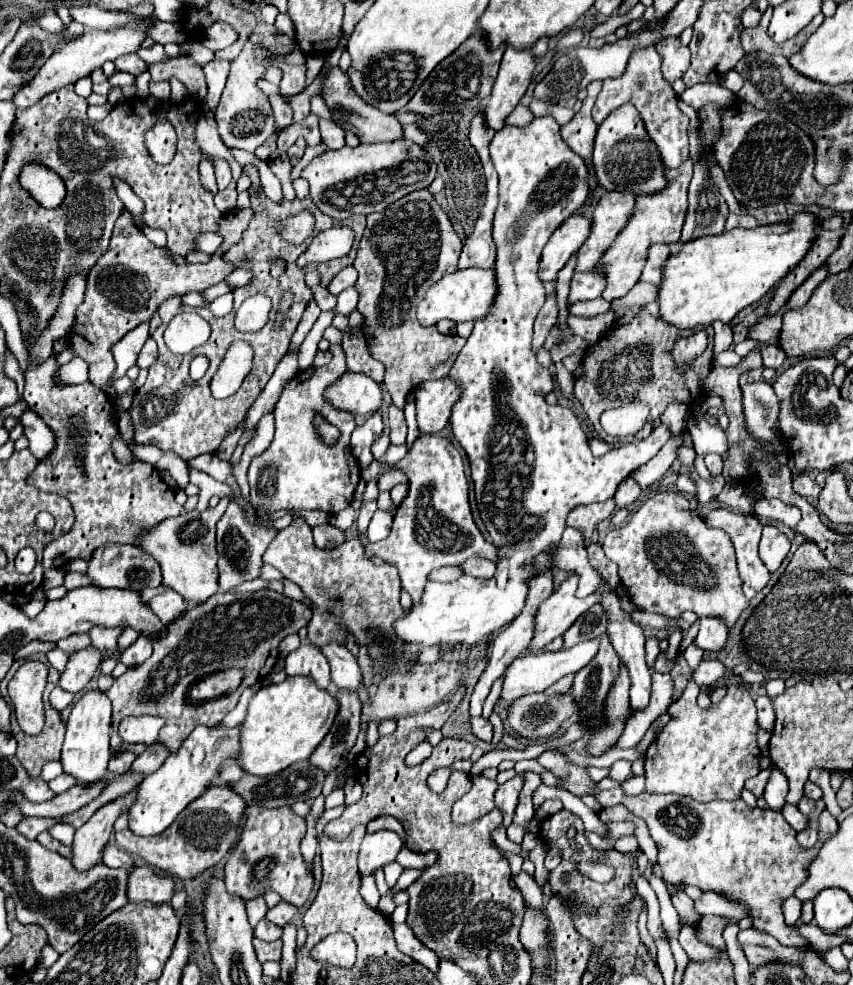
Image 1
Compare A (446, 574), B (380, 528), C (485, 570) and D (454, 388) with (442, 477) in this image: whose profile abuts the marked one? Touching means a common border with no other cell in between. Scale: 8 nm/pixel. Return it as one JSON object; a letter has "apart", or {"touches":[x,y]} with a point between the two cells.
{"A":{"touches":[438,568]},"B":{"touches":[387,533]},"C":{"touches":[478,557]},"D":{"touches":[429,433]}}

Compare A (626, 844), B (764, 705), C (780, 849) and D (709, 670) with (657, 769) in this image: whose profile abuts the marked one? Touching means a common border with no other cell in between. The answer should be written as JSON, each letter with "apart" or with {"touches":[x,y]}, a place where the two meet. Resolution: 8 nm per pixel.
{"A":"apart","B":{"touches":[756,714]},"C":{"touches":[691,797]},"D":{"touches":[695,682]}}

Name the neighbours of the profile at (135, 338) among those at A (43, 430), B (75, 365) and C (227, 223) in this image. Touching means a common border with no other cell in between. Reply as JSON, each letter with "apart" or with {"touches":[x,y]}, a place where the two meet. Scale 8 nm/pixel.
{"A":"apart","B":"apart","C":{"touches":[115,343]}}

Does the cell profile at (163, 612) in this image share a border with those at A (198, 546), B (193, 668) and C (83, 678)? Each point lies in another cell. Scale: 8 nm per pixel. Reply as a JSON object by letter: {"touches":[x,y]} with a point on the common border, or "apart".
{"A":{"touches":[180,596]},"B":{"touches":[177,617]},"C":"apart"}

